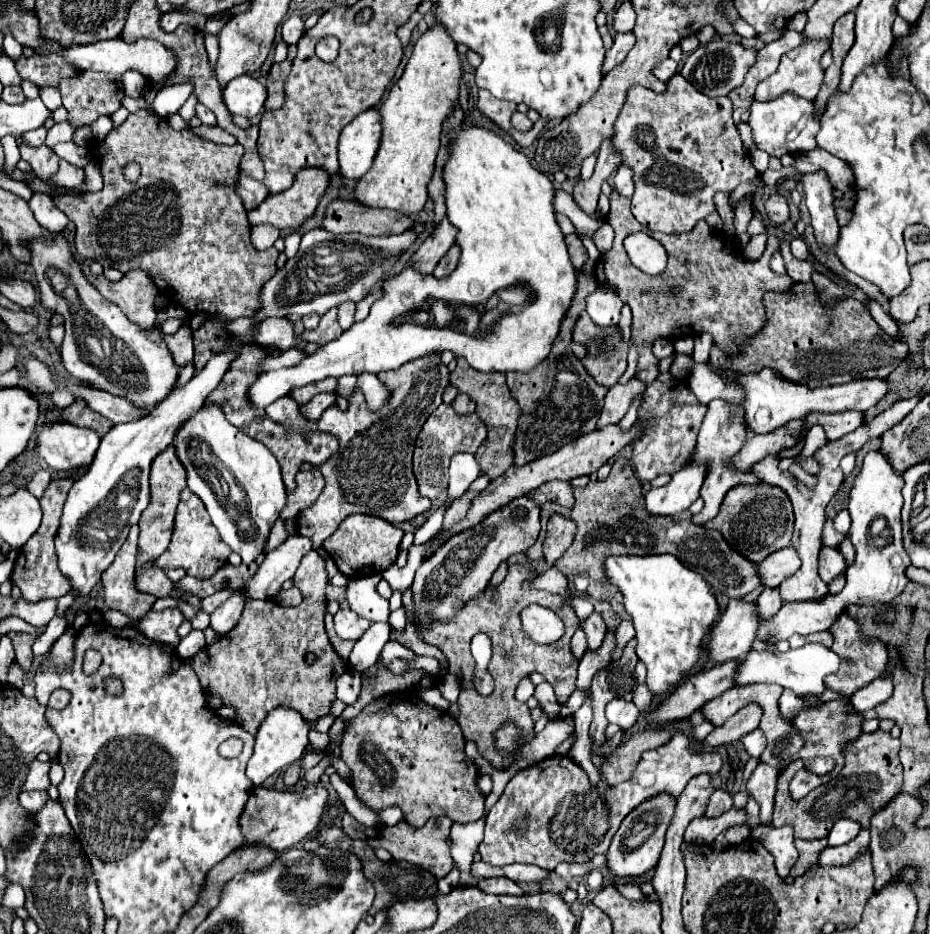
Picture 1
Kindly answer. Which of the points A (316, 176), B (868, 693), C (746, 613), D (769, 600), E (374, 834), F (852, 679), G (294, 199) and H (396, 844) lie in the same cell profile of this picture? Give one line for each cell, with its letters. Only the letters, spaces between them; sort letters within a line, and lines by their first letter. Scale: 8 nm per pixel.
A G
B
C
D
E H
F

